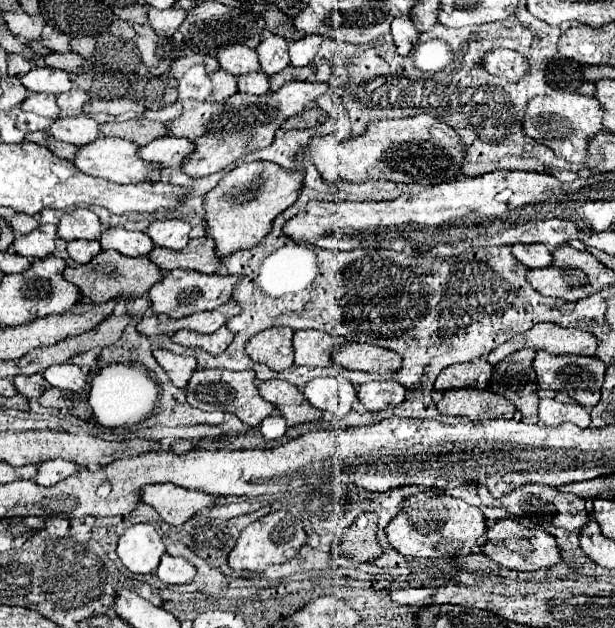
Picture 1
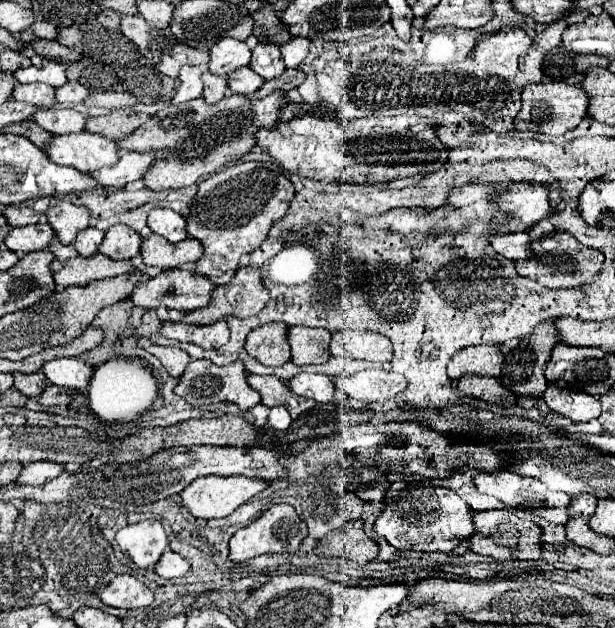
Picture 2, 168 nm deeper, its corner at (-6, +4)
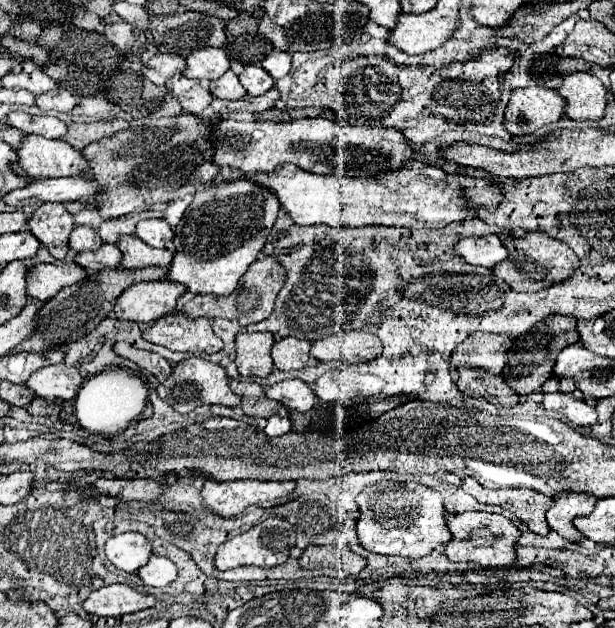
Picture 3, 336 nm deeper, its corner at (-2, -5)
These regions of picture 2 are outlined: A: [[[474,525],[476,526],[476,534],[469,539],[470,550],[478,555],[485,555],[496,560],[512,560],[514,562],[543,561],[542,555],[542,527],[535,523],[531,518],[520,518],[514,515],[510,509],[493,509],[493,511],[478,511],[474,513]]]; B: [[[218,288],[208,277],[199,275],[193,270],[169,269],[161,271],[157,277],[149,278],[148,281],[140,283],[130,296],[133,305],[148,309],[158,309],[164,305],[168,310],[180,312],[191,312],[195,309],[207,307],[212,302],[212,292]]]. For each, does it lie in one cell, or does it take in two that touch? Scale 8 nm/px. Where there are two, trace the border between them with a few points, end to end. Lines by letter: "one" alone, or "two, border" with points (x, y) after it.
A: one
B: one

